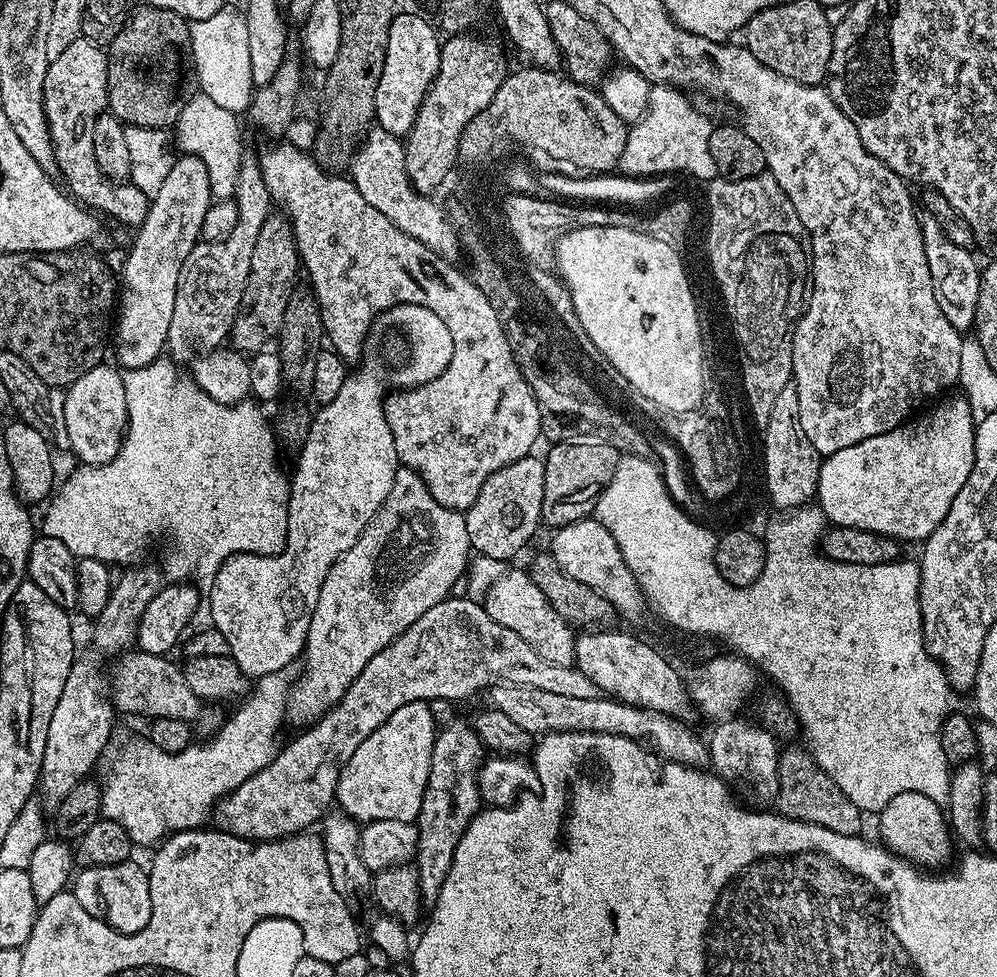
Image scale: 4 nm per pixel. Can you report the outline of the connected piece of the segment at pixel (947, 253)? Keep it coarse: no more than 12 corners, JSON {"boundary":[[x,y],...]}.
{"boundary":[[918,216],[936,301],[967,333],[976,320],[981,265]]}

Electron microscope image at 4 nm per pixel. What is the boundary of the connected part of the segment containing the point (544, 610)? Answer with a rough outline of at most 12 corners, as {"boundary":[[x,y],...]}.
{"boundary":[[509,567],[482,597],[486,614],[546,662],[572,664],[574,632]]}

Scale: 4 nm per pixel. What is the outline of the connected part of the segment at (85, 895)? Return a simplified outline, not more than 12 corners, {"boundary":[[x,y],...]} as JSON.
{"boundary":[[126,859],[81,867],[70,888],[115,932],[152,917],[149,873]]}

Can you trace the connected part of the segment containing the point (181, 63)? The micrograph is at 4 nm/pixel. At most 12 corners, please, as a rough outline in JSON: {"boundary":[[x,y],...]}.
{"boundary":[[137,7],[107,45],[107,111],[171,129],[197,95],[189,21]]}

